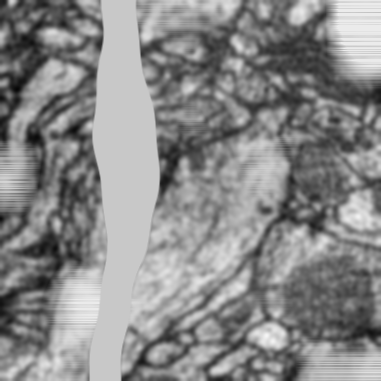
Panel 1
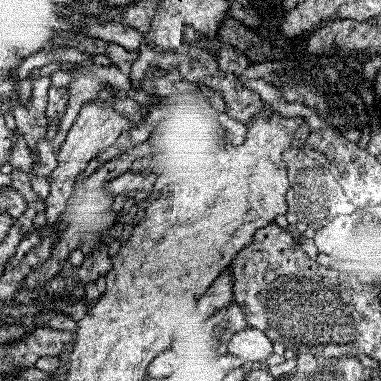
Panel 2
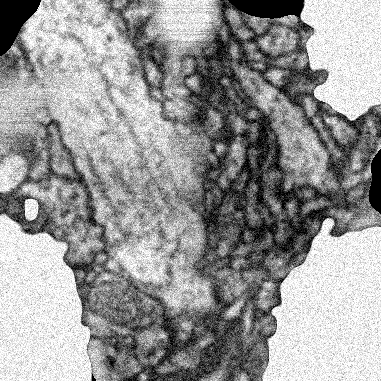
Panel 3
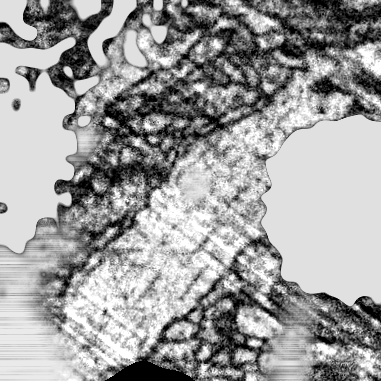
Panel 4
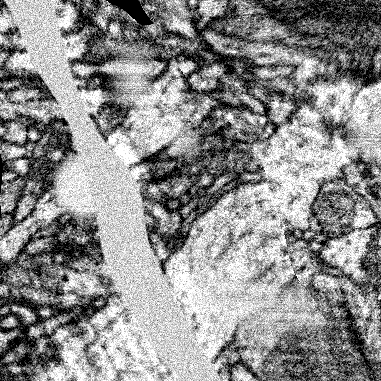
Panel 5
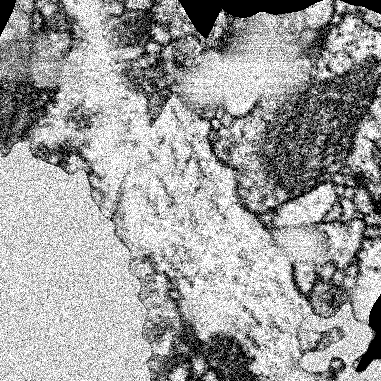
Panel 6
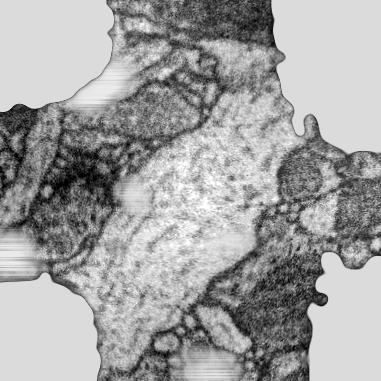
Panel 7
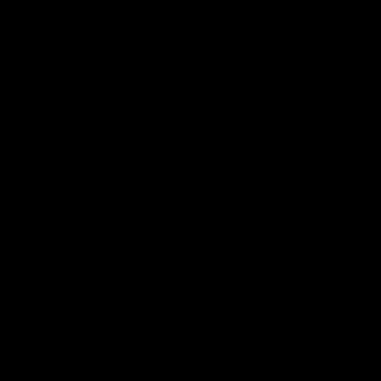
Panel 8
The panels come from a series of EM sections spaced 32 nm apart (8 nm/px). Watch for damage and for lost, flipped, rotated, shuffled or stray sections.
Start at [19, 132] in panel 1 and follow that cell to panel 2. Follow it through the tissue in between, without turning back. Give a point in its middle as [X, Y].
[97, 127]

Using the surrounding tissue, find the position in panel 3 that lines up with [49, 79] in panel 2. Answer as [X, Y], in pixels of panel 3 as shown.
[363, 136]

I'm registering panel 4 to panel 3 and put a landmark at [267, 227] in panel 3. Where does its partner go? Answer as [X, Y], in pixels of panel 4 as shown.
[208, 65]

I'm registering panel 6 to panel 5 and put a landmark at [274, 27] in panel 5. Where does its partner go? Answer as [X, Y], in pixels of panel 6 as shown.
[0, 142]

